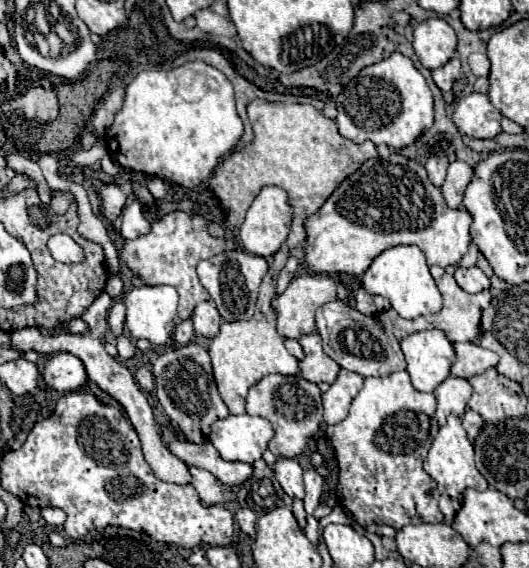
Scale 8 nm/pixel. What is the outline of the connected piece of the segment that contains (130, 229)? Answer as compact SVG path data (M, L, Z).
M139 200L131 202L125 210L123 210L123 222L121 222L121 236L125 240L135 240L143 234L147 234L151 230L151 224L147 222L147 218L143 216L143 206Z

